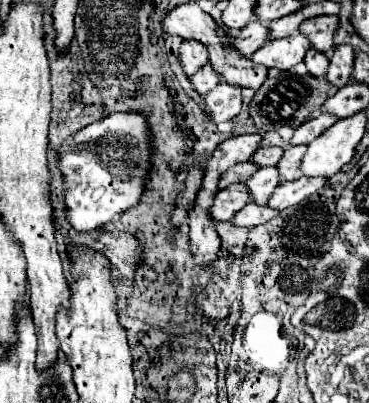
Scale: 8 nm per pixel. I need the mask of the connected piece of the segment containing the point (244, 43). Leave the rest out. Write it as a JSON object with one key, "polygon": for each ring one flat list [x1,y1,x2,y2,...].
{"polygon":[[253,20,249,22,241,34,237,38,231,38,231,44,243,54,243,56,251,56,255,54,255,50,259,50,263,44,267,42,267,24]]}

